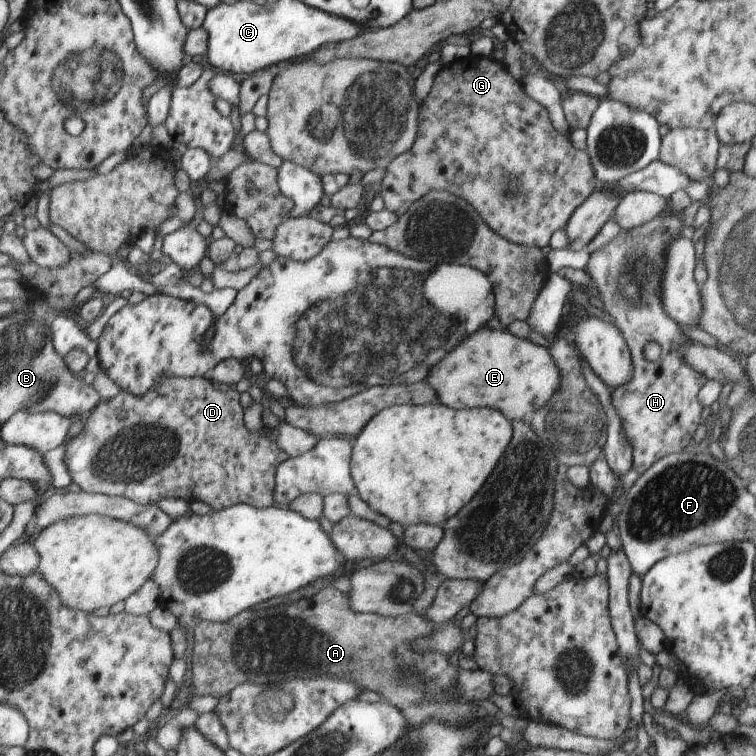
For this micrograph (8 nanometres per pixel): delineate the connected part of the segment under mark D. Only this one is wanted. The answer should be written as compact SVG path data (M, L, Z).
M207 376L166 377L160 380L158 384L154 384L152 388L149 388L146 394L138 396L126 391L120 391L111 399L102 400L96 408L85 416L86 424L84 424L82 432L66 444L64 462L66 462L66 468L68 468L72 482L78 484L85 493L99 492L99 482L106 482L106 484L116 484L118 482L118 497L129 498L141 505L156 504L162 498L182 498L184 500L188 497L191 502L206 502L212 508L211 512L220 512L220 510L226 510L226 508L236 506L236 504L248 504L248 506L259 509L268 508L276 504L274 498L276 469L279 464L288 460L289 456L280 448L277 442L266 437L264 429L260 430L260 432L251 433L244 424L243 413L244 408L240 405L240 393L233 386L214 388Z

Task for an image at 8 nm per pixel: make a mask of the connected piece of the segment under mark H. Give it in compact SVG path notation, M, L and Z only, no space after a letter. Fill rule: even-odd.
M664 211L644 226L622 232L596 250L586 268L631 352L632 380L612 391L612 404L633 449L633 468L640 475L657 460L683 451L702 423L703 406L698 392L706 384L706 376L682 360L682 348L690 344L690 338L662 308L660 276L666 264L664 244L670 246L672 240L679 238L682 221L682 212ZM651 341L661 347L660 357L655 361L644 356L644 346Z

